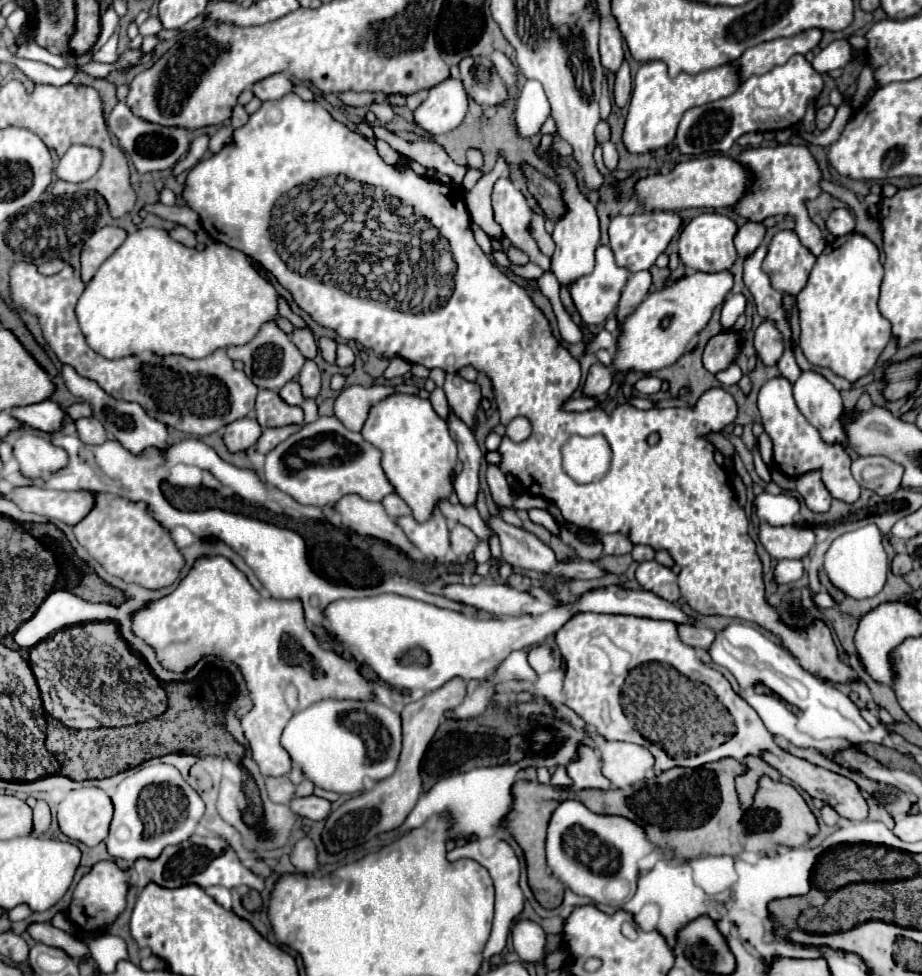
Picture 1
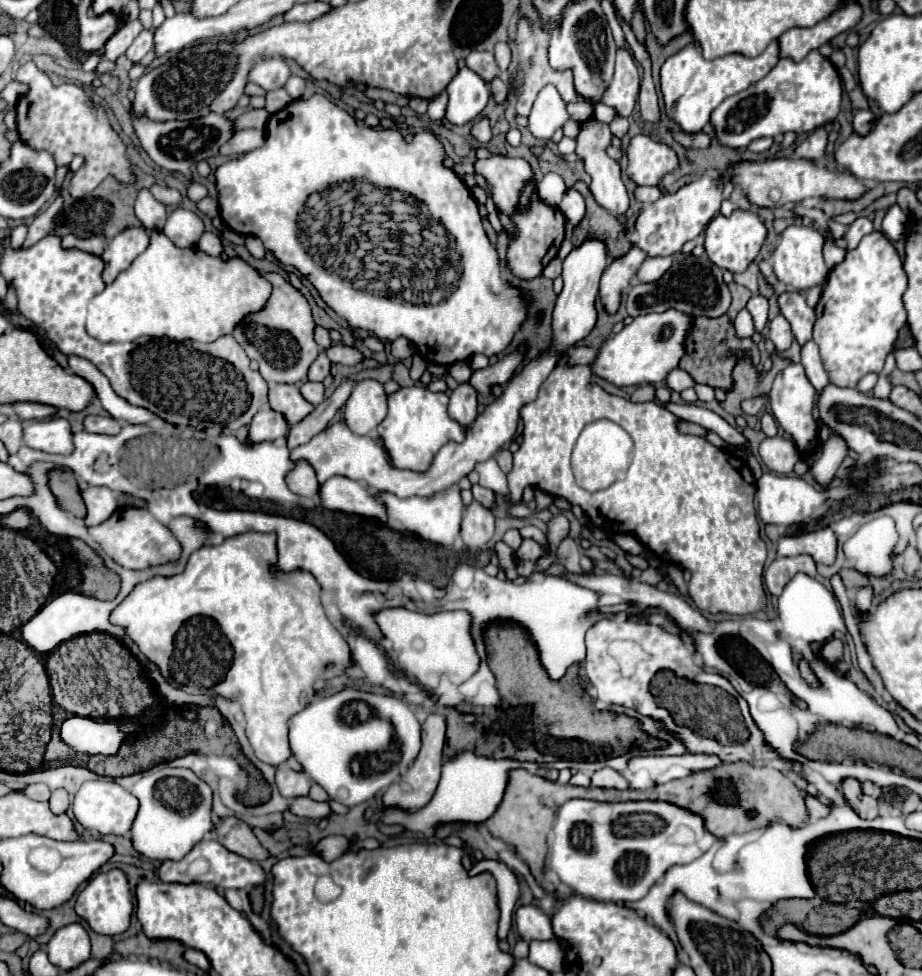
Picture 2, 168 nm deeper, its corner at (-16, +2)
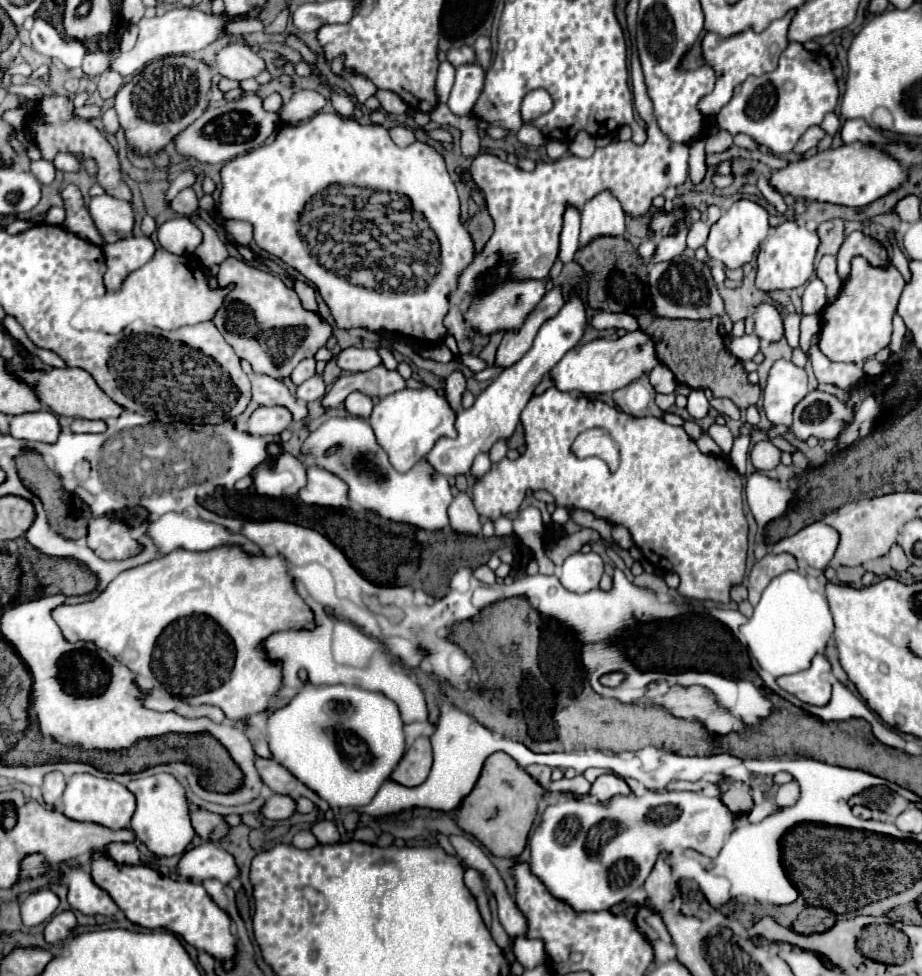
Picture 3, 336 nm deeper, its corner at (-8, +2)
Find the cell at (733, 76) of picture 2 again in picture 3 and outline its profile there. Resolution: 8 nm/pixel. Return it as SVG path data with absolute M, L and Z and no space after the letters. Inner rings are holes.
M790 10L786 12L780 20L774 20L766 30L762 32L754 32L752 28L740 32L740 34L732 34L728 38L720 38L718 34L714 32L708 32L702 40L702 52L704 52L704 58L706 62L716 70L718 74L718 82L716 82L716 88L712 94L704 96L700 100L700 110L706 114L706 116L714 116L720 112L720 108L724 108L730 98L732 98L732 92L738 84L742 84L748 76L760 76L760 74L766 74L766 72L772 72L776 70L778 66L778 56L786 50L786 46L790 44L788 42L788 24L792 20L792 16L796 14L796 10Z

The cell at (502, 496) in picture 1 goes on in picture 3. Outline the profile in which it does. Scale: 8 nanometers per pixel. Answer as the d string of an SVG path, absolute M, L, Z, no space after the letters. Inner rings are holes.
M498 440L492 448L490 448L490 460L492 462L500 462L508 452L508 442L506 440Z

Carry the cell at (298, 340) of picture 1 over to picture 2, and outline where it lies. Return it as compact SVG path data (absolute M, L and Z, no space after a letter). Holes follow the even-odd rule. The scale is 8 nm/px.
M332 344L330 348L324 350L326 356L330 358L330 362L340 362L340 364L356 364L362 360L362 352L352 348L352 346L344 346L344 344Z

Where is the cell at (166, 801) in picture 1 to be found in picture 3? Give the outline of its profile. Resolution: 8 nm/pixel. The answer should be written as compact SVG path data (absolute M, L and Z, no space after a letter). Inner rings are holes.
M154 774L154 776L130 780L126 788L136 796L136 802L138 802L130 824L136 838L142 840L158 856L182 854L194 838L194 828L188 816L186 792L176 782L176 778L172 774Z

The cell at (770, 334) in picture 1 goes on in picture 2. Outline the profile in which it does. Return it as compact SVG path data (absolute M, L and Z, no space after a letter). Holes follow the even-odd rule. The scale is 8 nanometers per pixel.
M778 314L778 316L770 322L768 338L772 340L772 344L776 346L776 350L778 350L778 352L784 352L784 350L788 350L788 348L790 348L790 344L792 344L792 340L794 340L794 336L792 336L792 330L790 330L788 320L786 320L782 314Z

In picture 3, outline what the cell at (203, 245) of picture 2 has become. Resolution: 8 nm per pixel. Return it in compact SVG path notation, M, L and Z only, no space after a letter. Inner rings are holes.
M196 218L194 224L202 230L204 234L204 242L198 246L198 250L194 252L194 256L200 260L202 266L214 266L214 264L222 264L226 258L228 258L228 250L226 246L222 244L222 240L218 238L218 234L202 220L202 218Z

